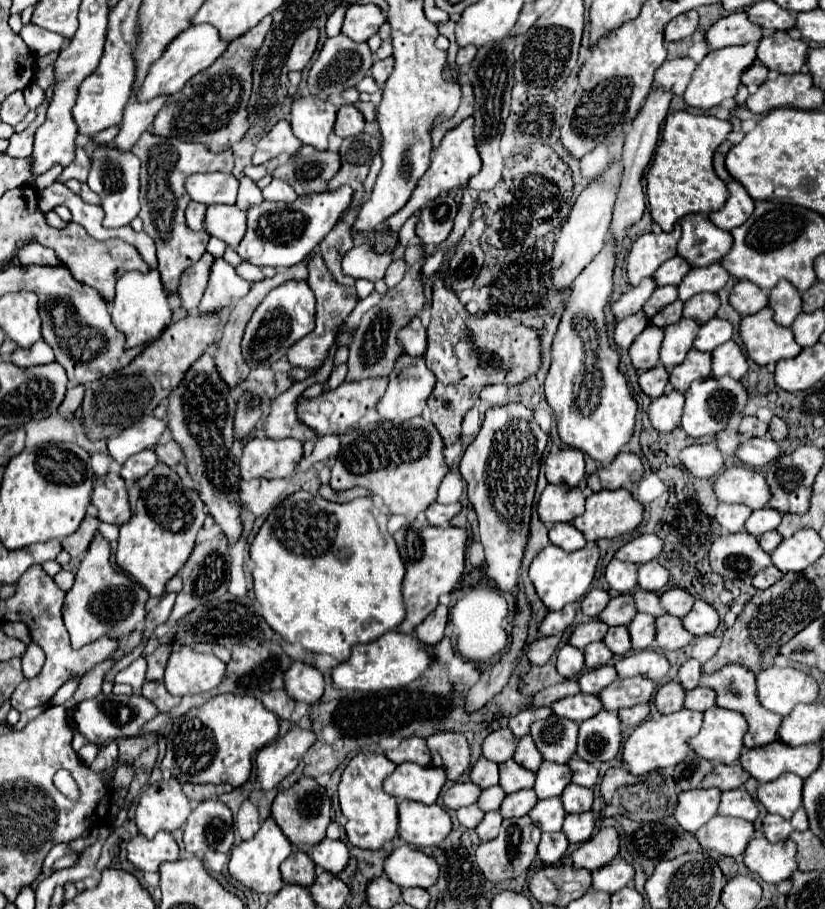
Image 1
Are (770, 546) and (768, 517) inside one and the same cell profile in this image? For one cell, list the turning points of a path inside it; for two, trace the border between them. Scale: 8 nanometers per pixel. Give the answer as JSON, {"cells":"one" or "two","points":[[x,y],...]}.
{"cells":"two","points":[[758,538],[762,535],[762,533],[768,533],[769,531],[777,530]]}

